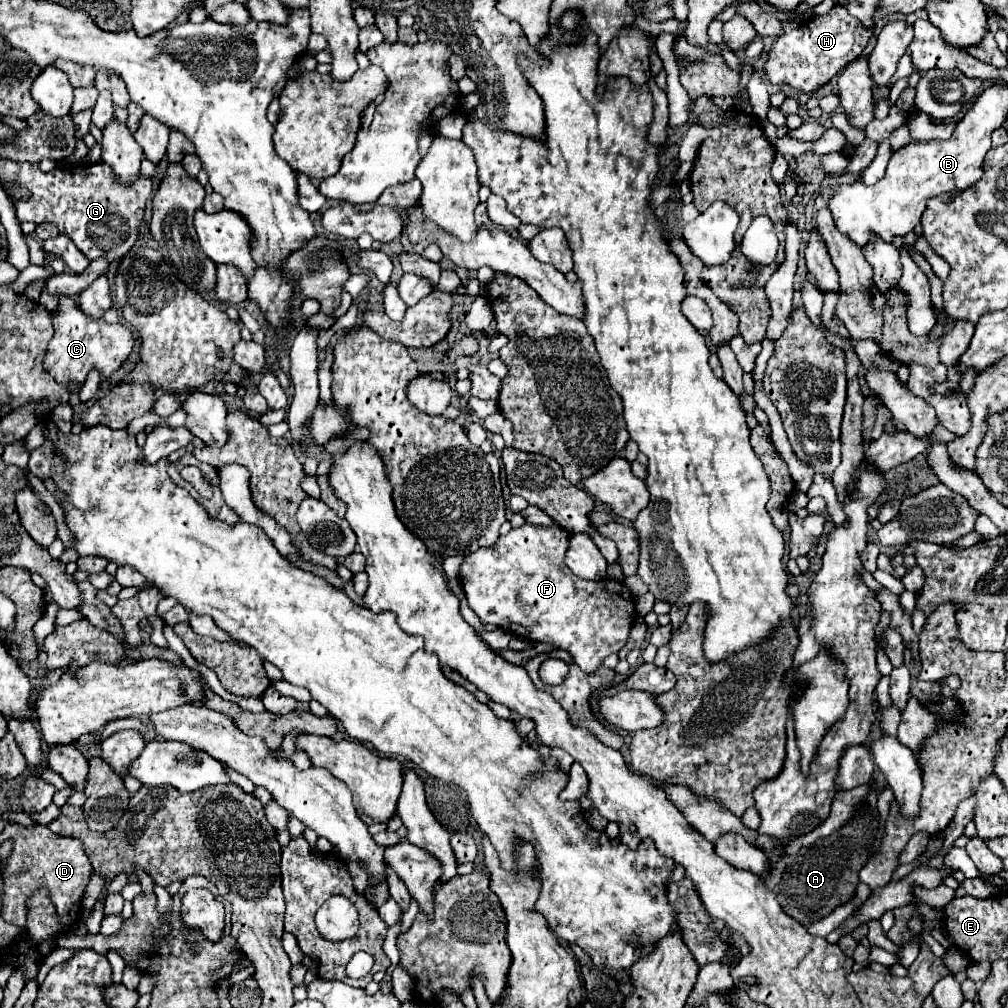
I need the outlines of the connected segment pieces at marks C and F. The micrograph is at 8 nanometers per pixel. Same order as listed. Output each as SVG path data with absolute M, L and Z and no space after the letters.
M60 298L60 312L52 314L54 322L54 338L50 340L50 346L46 350L46 370L52 374L54 380L66 384L68 388L72 382L82 386L86 380L86 374L96 368L104 378L108 378L120 364L128 358L132 346L134 346L134 334L122 326L122 324L108 324L104 318L92 320L78 310L76 302L72 298Z
M524 524L520 528L512 528L506 536L498 540L494 550L476 550L468 554L460 566L460 582L466 592L466 600L484 624L498 624L504 630L536 640L536 642L552 642L558 648L570 652L574 664L578 664L584 672L594 672L602 660L610 654L618 654L628 640L628 632L636 622L636 600L632 592L616 580L582 580L570 574L564 564L564 552L568 546L568 532L558 526L534 526Z

